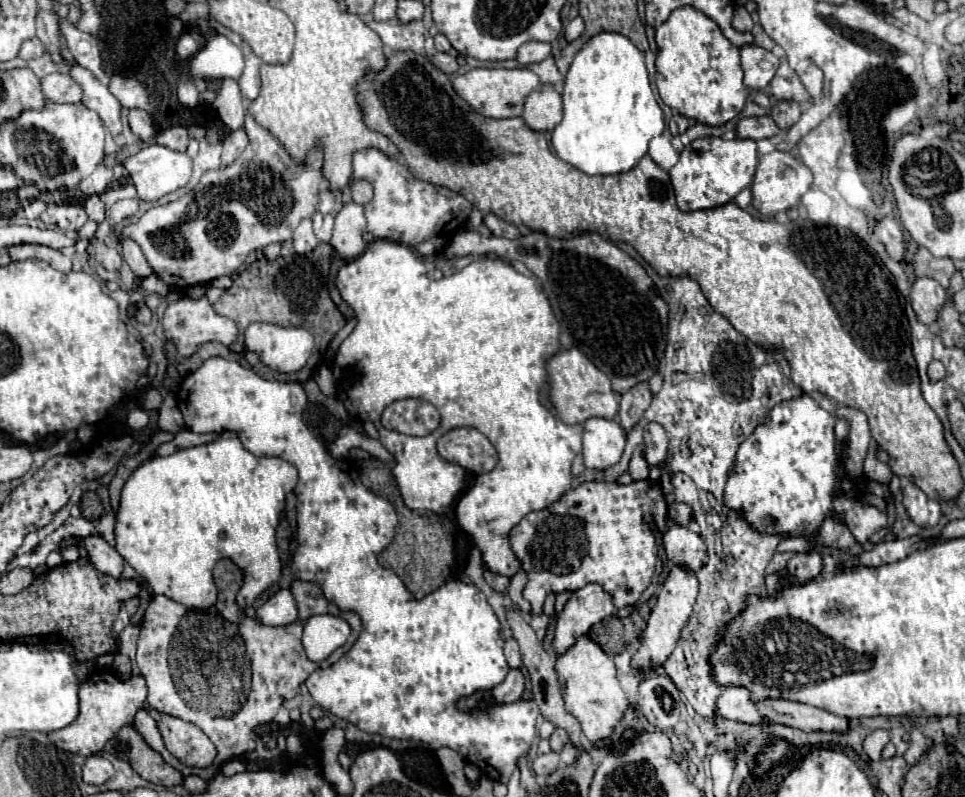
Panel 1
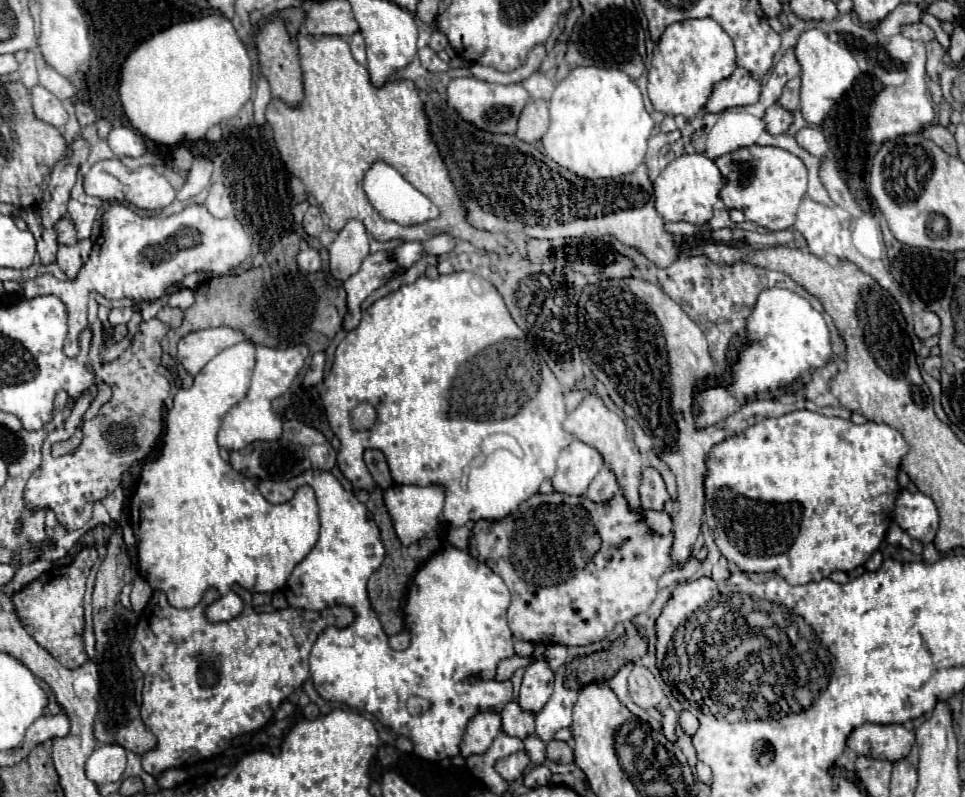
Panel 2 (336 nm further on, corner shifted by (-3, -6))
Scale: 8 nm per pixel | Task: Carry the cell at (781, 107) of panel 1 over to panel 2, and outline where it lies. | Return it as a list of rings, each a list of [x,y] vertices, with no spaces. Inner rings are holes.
[[[794,77],[792,81],[786,83],[786,87],[784,87],[778,103],[780,103],[788,113],[798,113],[798,111],[800,111],[798,95],[800,95],[800,77]]]

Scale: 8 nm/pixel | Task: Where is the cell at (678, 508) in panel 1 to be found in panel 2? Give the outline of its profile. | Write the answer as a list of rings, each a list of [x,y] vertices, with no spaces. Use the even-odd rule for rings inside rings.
[[[646,511],[644,513],[648,525],[660,533],[660,535],[666,535],[672,531],[672,517],[666,513],[666,511]]]

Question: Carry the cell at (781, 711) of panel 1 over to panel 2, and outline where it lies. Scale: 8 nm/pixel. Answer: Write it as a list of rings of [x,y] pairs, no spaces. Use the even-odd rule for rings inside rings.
[[[864,723],[856,727],[846,741],[846,747],[858,755],[888,761],[906,757],[912,745],[914,733],[904,729],[904,725],[878,725],[878,723]]]

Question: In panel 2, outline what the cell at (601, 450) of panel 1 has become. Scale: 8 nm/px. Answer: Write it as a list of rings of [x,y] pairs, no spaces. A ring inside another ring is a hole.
[[[578,439],[572,441],[560,453],[558,471],[552,477],[554,491],[568,495],[584,495],[600,467],[604,467],[604,459],[594,447]]]

